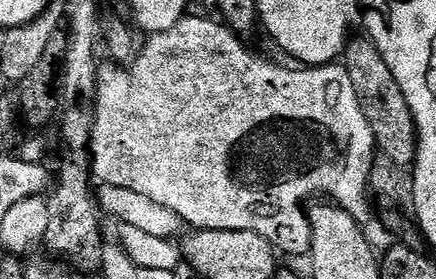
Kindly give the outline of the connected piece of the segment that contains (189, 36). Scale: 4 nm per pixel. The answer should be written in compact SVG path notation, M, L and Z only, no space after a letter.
M183 17L178 24L173 25L172 29L167 29L163 32L156 32L156 34L149 36L146 39L147 43L141 44L140 50L135 54L128 69L122 65L106 65L99 66L98 69L98 90L96 94L96 102L94 105L94 115L92 122L92 130L90 132L90 151L92 152L92 175L99 184L107 183L108 185L116 185L124 189L132 189L135 193L140 193L143 197L148 197L151 201L156 201L156 205L164 205L164 209L172 209L172 213L176 213L182 218L183 224L189 225L191 228L200 231L247 231L248 233L260 233L260 237L264 237L275 247L283 256L286 255L302 255L302 257L310 254L310 220L307 212L302 211L302 202L305 199L310 199L313 195L322 195L318 197L325 197L327 200L333 201L337 206L350 214L351 217L359 221L365 220L365 215L369 213L370 207L366 204L366 197L368 198L369 188L369 170L372 169L373 159L376 154L376 148L370 130L368 121L364 119L364 112L360 107L360 103L356 99L356 92L352 89L352 82L349 73L342 65L327 65L320 67L312 67L309 65L303 66L302 71L289 71L286 67L277 67L274 63L269 63L266 59L257 59L248 48L245 47L243 40L235 35L225 22L214 19L190 19L190 17Z

